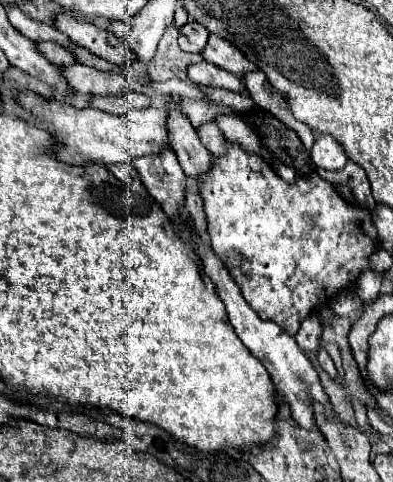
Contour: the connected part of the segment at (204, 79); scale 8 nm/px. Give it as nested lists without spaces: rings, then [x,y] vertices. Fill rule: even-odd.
[[[206,61],[190,65],[186,69],[186,73],[188,73],[188,79],[194,85],[200,85],[200,87],[218,87],[218,89],[230,89],[230,91],[244,91],[244,85],[236,75],[230,75],[228,71],[222,71],[222,69],[214,67],[212,63],[206,63]]]

